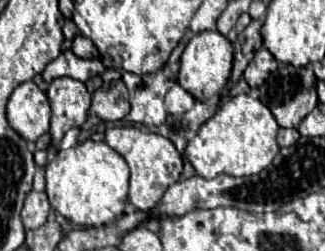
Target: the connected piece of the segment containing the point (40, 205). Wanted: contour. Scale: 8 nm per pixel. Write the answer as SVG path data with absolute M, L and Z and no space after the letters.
M31 191L29 197L25 199L25 207L21 211L21 219L23 219L23 227L27 231L41 227L47 221L49 215L49 201L45 193L37 193Z

